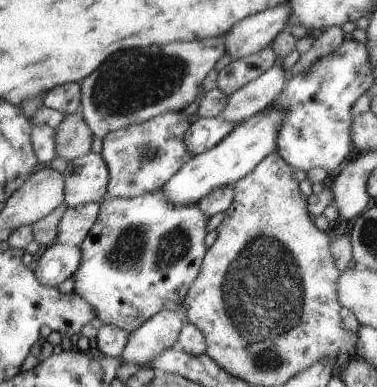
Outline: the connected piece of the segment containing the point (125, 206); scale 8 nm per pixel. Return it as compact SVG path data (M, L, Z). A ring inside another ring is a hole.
M161 190L130 198L109 197L102 201L91 231L78 245L82 256L74 278L74 292L86 299L104 324L111 324L131 333L163 309L166 301L181 304L193 280L199 275L207 253L205 244L206 216L197 204L172 206Z

